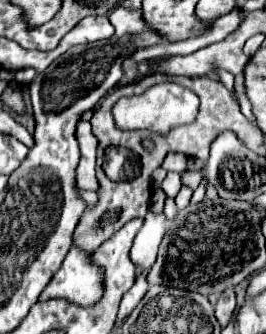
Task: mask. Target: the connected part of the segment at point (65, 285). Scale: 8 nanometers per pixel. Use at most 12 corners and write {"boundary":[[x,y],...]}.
{"boundary":[[71,244],[39,302],[99,302],[103,268],[93,252]]}

